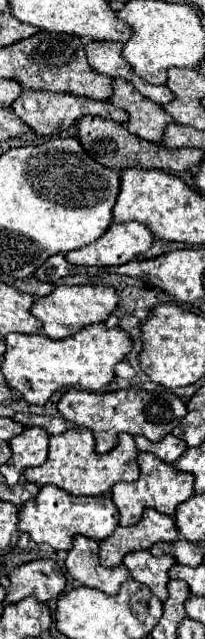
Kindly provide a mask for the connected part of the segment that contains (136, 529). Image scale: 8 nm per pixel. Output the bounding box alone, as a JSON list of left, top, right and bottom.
[100,509,178,567]

